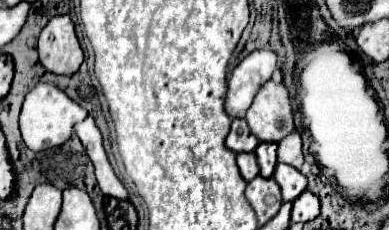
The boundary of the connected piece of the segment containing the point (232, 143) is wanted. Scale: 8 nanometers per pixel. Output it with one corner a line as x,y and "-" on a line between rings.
233,119
231,131
227,135
227,147
235,153
243,153
243,151
255,151
255,147
259,145
259,139
249,131
245,119

